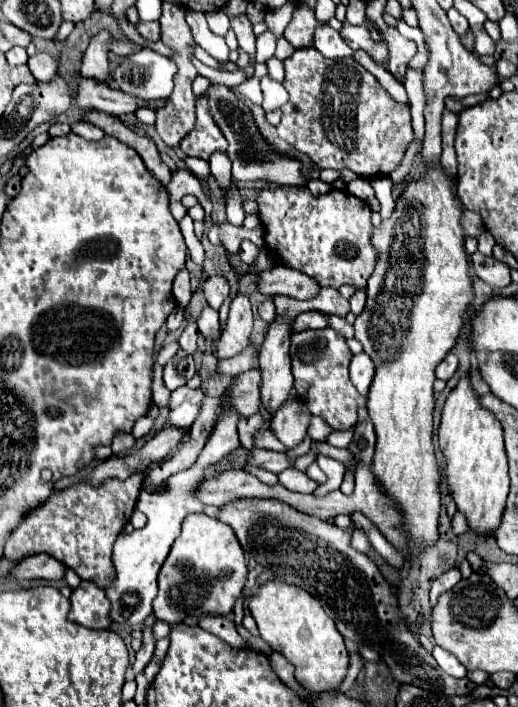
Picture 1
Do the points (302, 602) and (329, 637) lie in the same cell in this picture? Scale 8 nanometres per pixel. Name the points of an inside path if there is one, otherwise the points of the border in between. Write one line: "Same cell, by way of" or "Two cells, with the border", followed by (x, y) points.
Same cell, by way of (310, 623)

